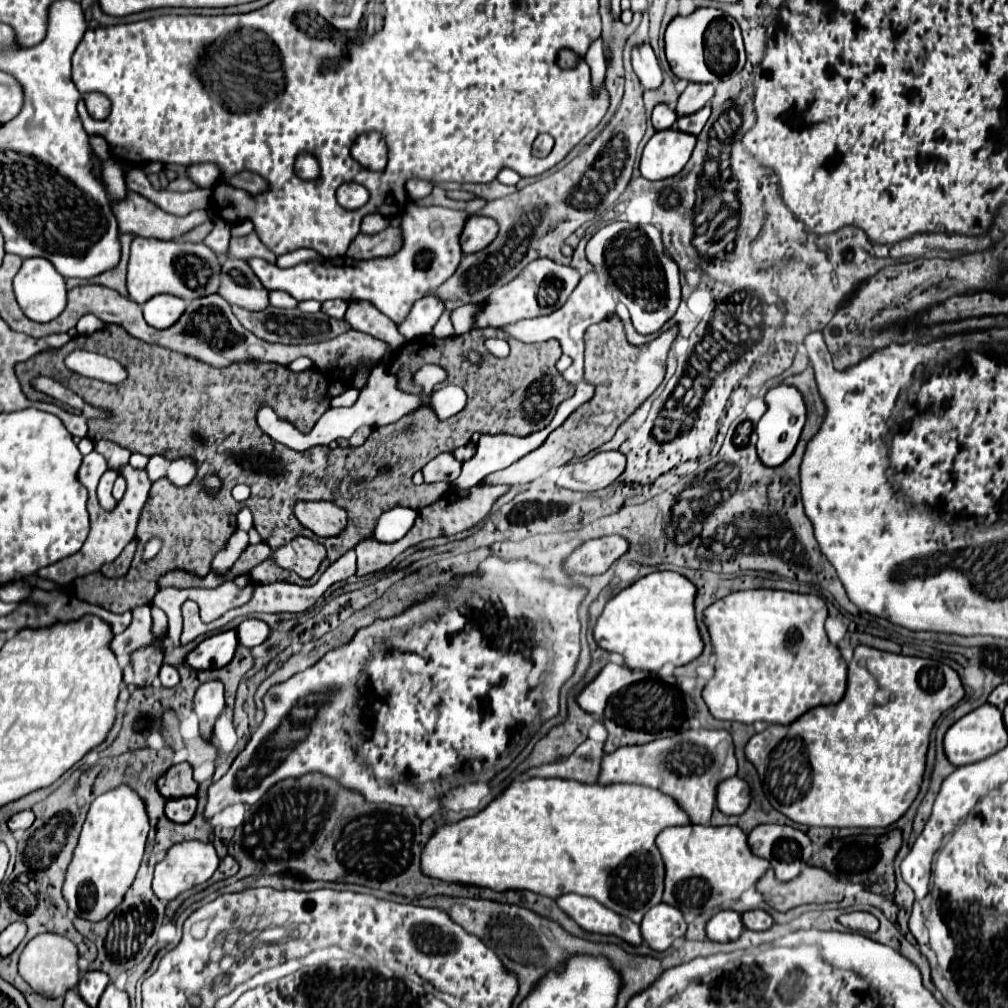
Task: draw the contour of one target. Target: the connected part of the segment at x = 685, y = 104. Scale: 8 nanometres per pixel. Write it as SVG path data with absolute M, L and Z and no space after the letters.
M691 82L685 92L679 96L679 102L677 102L677 116L689 116L689 114L695 114L697 110L701 110L703 106L707 106L713 98L715 90L711 84L697 84L697 82Z

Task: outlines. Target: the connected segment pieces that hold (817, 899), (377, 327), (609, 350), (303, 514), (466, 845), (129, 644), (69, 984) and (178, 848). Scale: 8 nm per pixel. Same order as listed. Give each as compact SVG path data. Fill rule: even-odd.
M807 866L803 868L803 872L799 872L797 878L789 882L779 882L773 870L767 870L759 878L755 888L771 908L779 912L787 912L801 904L841 902L845 892L845 882L833 878L823 868Z
M409 204L403 212L401 230L403 230L403 248L389 256L377 260L349 260L349 258L333 258L333 260L309 260L291 268L277 268L267 260L253 258L249 266L261 280L267 290L283 290L291 294L295 300L333 300L341 298L349 302L345 312L345 320L353 330L365 332L377 340L389 344L391 350L399 350L405 340L397 330L397 324L405 320L411 306L423 298L427 292L439 288L459 266L463 256L459 246L459 236L469 218L465 210L447 210L437 206L417 206ZM351 300L367 300L367 302L351 302ZM381 312L385 314L381 314Z
M617 316L611 320L603 320L599 324L593 324L585 332L585 380L595 386L595 396L583 408L575 410L563 426L559 426L555 432L549 434L545 444L537 448L535 452L527 454L525 458L517 460L509 468L501 472L489 474L483 482L487 484L525 484L535 478L539 478L543 472L547 472L551 466L565 466L575 456L587 456L601 444L609 442L617 430L617 426L635 412L637 406L641 406L655 388L663 382L665 376L665 360L667 352L675 340L677 328L671 328L663 332L659 338L645 346L631 346L625 340L623 324Z
M297 502L295 516L317 536L335 536L347 524L347 514L333 502Z
M559 778L515 780L479 814L437 828L429 844L423 848L421 868L425 876L441 882L491 888L495 892L529 890L553 900L567 892L587 896L559 898L557 904L585 932L617 936L633 946L639 946L643 938L637 924L649 908L661 902L663 894L665 870L653 840L661 830L681 824L687 824L687 814L679 808L679 804L663 792L647 786L611 784L605 788L599 784L579 784L575 780Z
M135 608L133 622L129 624L129 628L125 632L113 636L111 648L113 648L118 664L122 669L129 664L131 652L153 643L152 626L153 620L149 610Z
M39 934L23 950L19 958L19 974L33 988L33 992L45 998L59 998L65 996L69 990L73 990L75 984L79 982L77 960L79 952L71 940L59 934Z
M189 840L189 842L181 842L175 844L167 856L155 866L155 878L153 878L153 892L159 900L163 902L171 902L175 900L181 892L191 890L193 886L199 886L203 882L207 882L213 872L219 866L219 858L215 854L215 848L211 844L205 842L197 842L197 840Z

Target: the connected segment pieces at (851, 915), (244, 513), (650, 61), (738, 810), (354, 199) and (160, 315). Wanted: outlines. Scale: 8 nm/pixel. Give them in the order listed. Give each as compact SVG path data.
M847 912L839 916L839 922L855 932L875 932L879 928L879 920L869 912Z
M245 507L237 515L237 527L248 532L253 528L253 517L251 511Z
M641 44L641 46L633 48L633 70L639 76L641 86L645 90L655 90L663 84L661 66L649 44Z
M737 776L723 780L723 784L719 784L717 788L717 808L727 816L743 814L749 806L749 800L751 800L751 790L747 782Z
M347 182L347 184L341 184L337 190L337 202L347 210L357 210L365 206L367 200L369 200L369 190L361 184Z
M157 294L143 304L143 316L153 328L169 328L185 312L187 302L171 294Z

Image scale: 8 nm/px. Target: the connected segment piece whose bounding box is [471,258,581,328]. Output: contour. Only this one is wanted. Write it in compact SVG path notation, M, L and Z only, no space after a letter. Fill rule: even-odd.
M547 258L533 260L515 280L497 288L495 292L491 292L489 298L483 300L483 308L481 308L481 312L477 312L471 328L487 328L487 326L503 328L503 326L515 324L525 318L537 318L537 316L551 314L559 306L565 304L569 294L579 284L579 278L581 278L579 272L571 266L561 266Z

